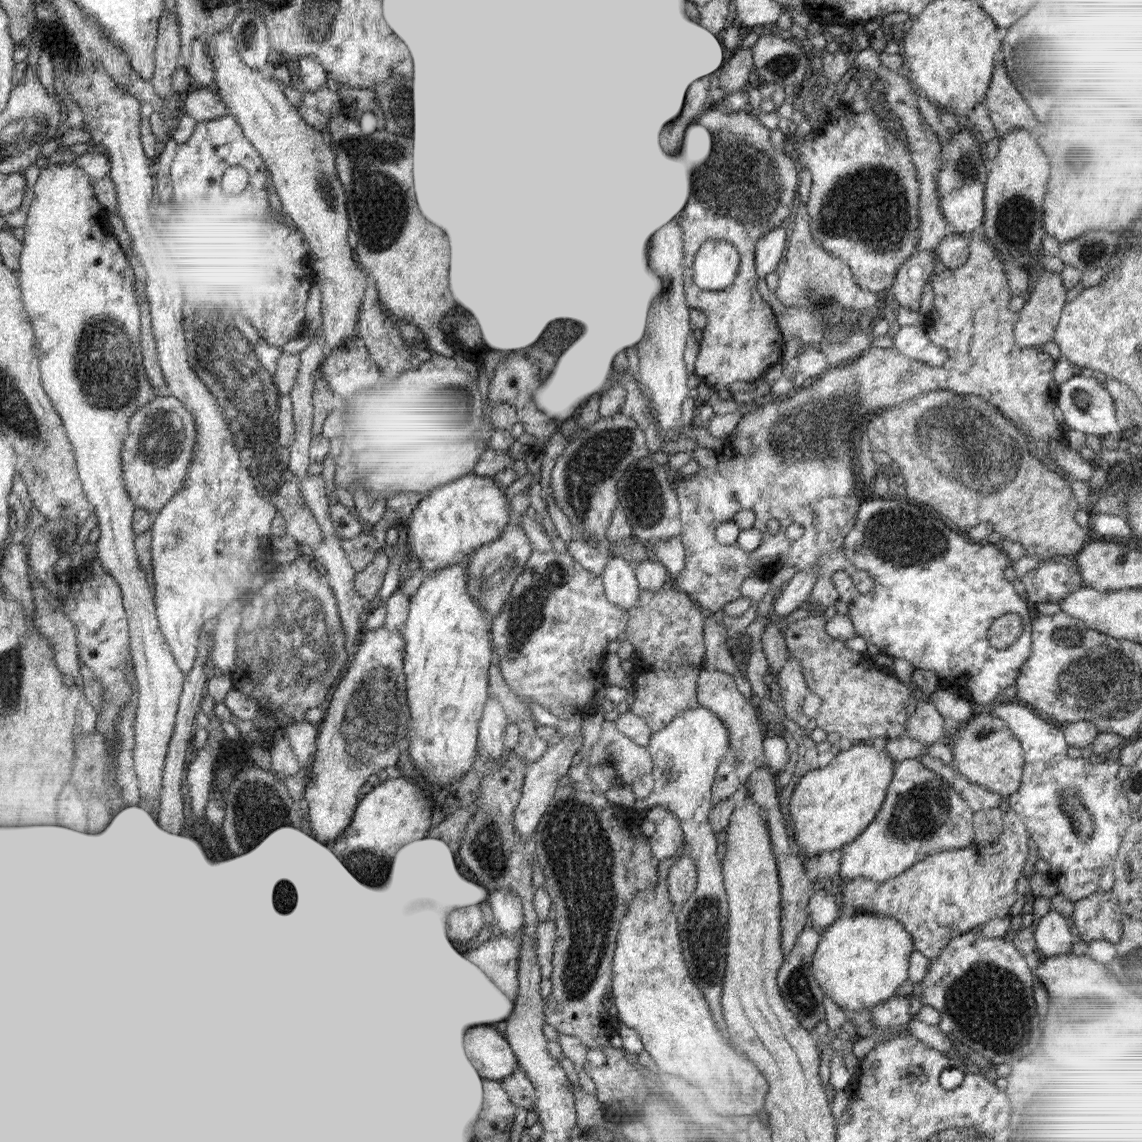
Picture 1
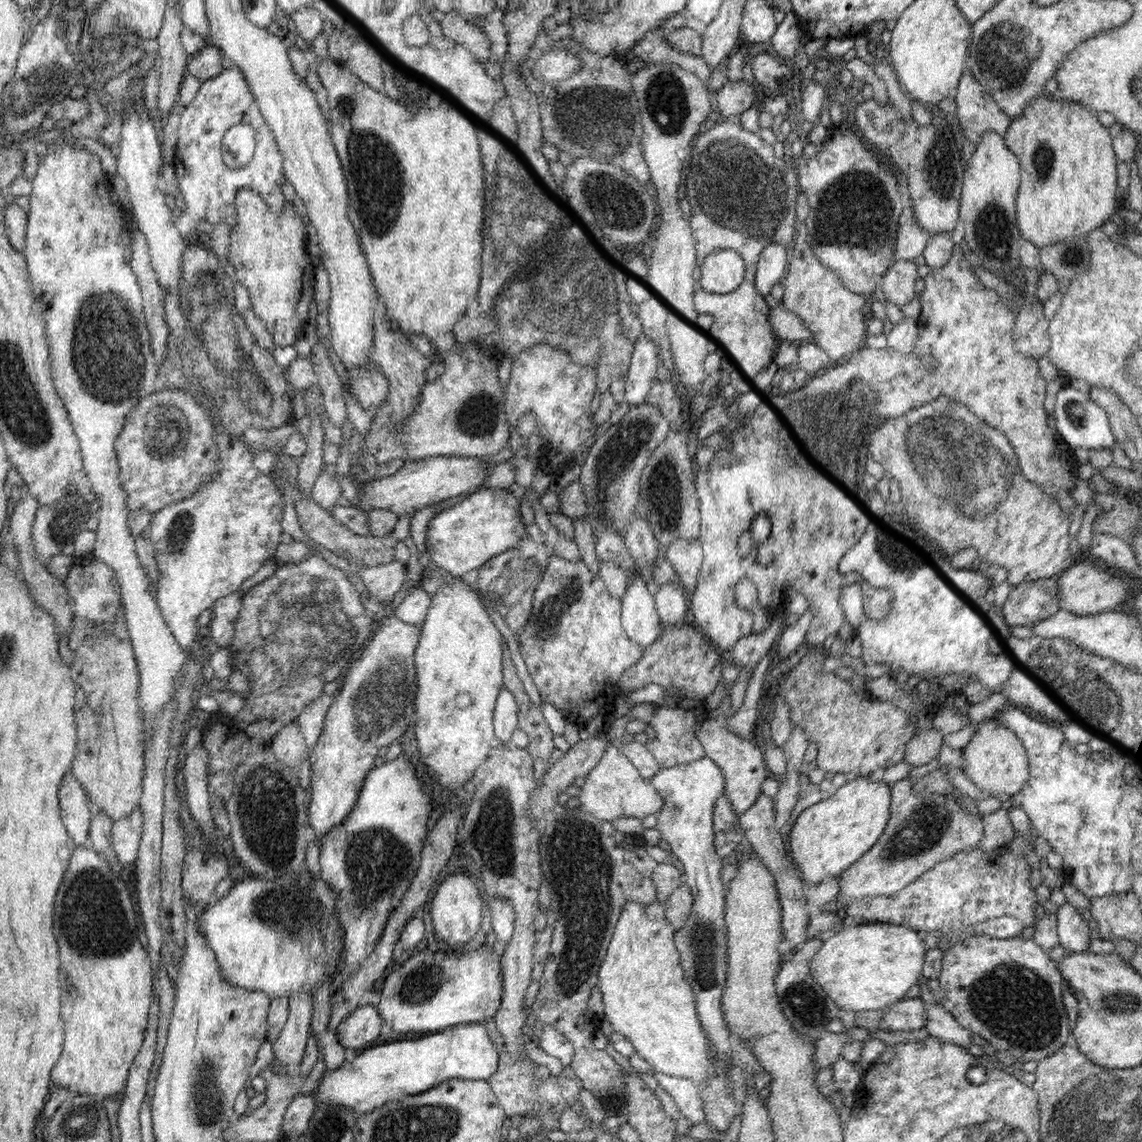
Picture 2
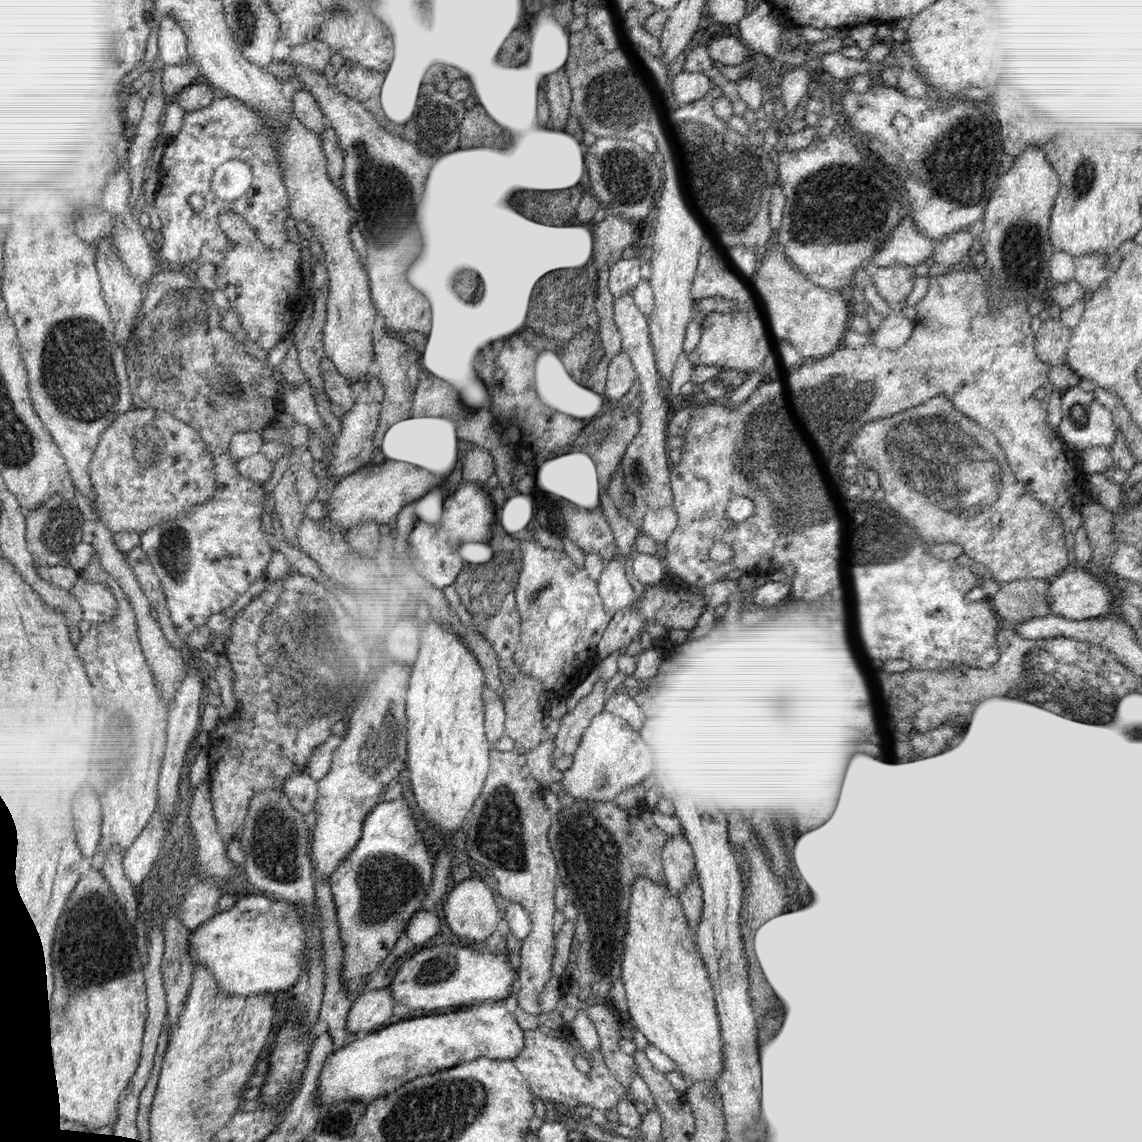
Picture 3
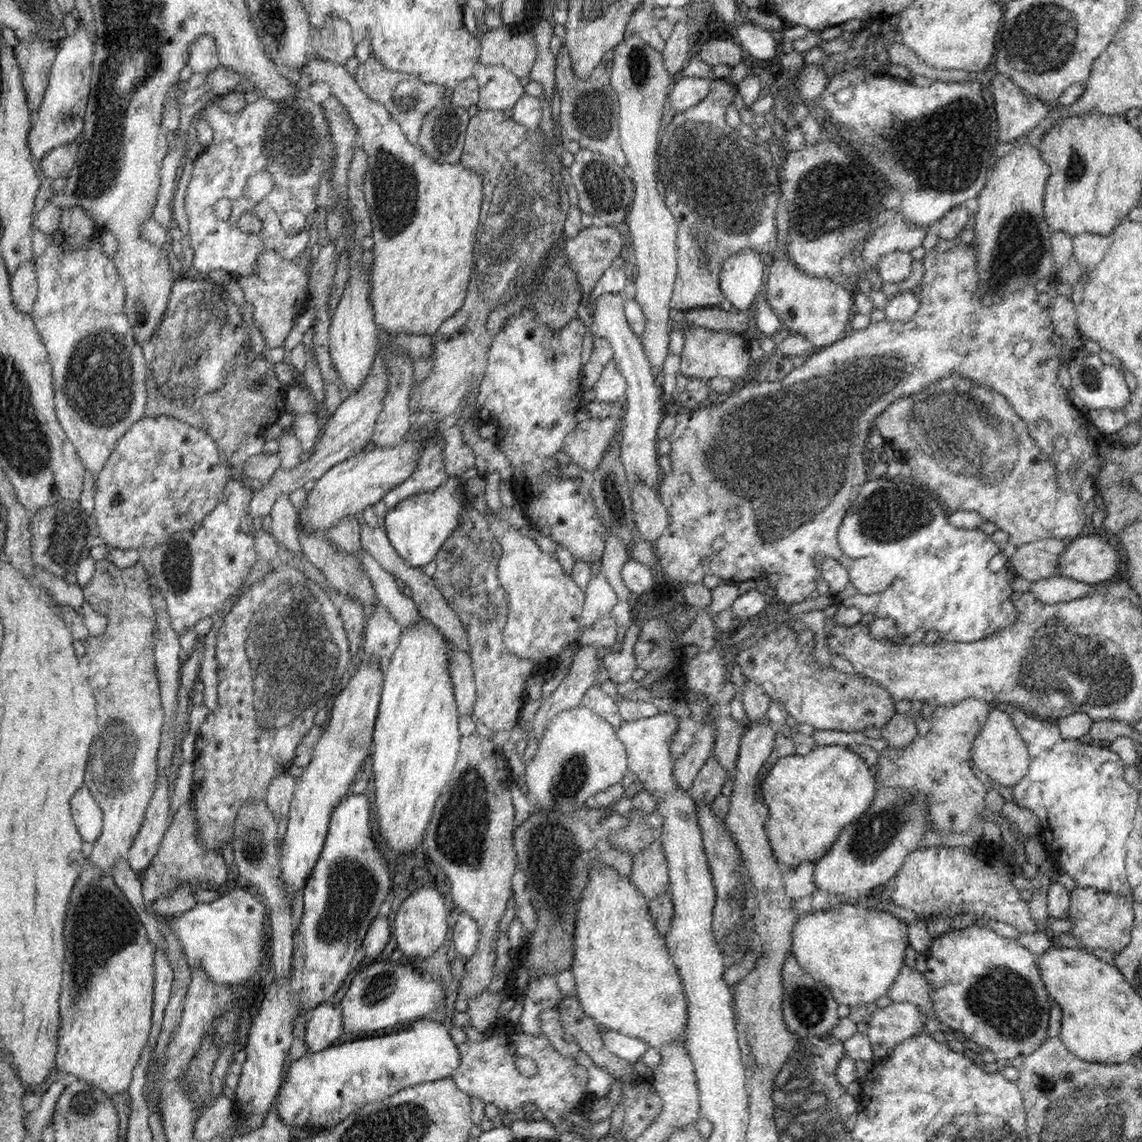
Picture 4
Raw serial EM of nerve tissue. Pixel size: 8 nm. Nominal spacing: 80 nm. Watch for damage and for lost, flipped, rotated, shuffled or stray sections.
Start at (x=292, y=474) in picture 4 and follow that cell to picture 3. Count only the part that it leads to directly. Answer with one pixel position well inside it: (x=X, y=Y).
(x=352, y=451)

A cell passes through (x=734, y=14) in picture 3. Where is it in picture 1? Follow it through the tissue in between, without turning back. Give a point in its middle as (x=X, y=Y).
(x=755, y=8)

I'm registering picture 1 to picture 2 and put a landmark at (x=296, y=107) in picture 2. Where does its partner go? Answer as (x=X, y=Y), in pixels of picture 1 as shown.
(x=296, y=145)

